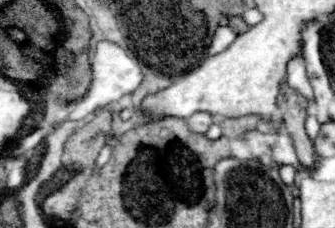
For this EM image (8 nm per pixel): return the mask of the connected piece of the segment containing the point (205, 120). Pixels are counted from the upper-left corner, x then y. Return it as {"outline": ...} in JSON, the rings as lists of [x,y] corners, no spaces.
{"outline":[[[199,111],[199,113],[193,113],[189,119],[187,119],[189,127],[195,131],[195,133],[205,133],[209,129],[209,125],[213,123],[213,115],[205,113],[205,111]]]}

